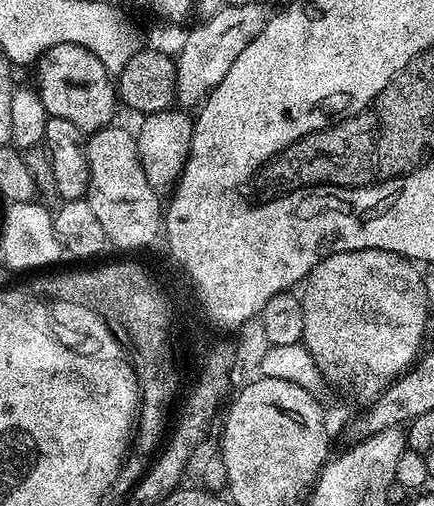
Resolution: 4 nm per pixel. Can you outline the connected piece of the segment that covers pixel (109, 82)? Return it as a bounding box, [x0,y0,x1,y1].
[36,43,118,135]

